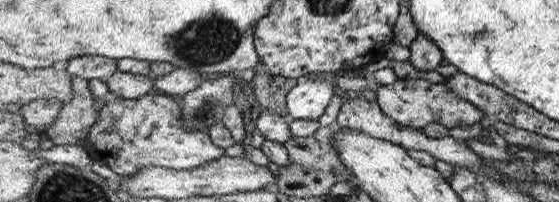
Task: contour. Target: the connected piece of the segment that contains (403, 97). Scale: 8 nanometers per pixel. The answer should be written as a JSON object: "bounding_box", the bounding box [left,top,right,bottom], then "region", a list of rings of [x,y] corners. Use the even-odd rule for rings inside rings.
{"bounding_box":[376,78,484,129],"region":[[[398,78],[394,83],[382,85],[376,95],[376,102],[382,112],[409,128],[422,129],[429,123],[441,123],[448,129],[456,129],[479,122],[484,114],[476,105],[453,93],[446,83],[435,84],[423,79]]]}

